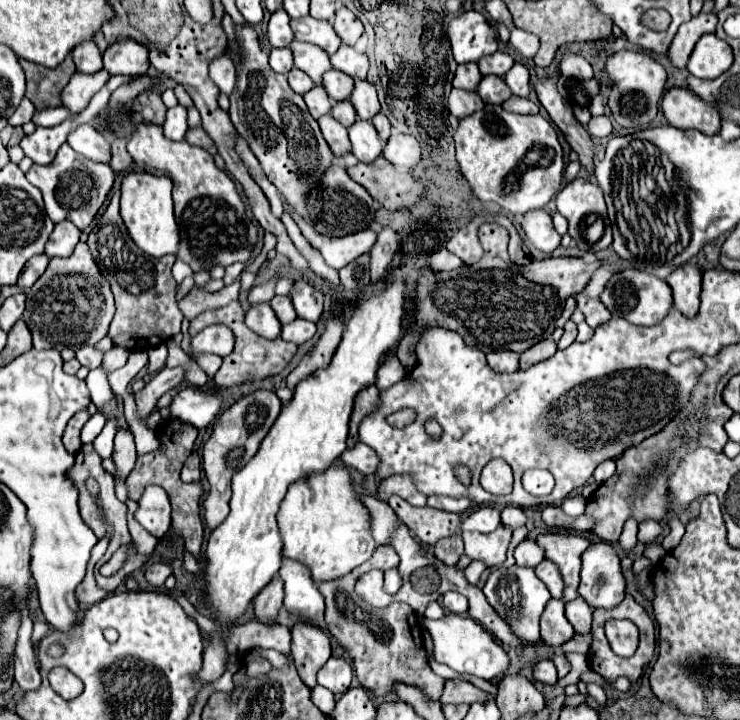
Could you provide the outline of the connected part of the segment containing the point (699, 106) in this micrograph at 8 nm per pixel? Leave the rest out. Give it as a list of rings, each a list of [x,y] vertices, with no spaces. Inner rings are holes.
[[[673,87],[665,93],[661,101],[661,109],[669,125],[677,129],[697,129],[707,135],[719,133],[721,115],[711,105],[699,99],[687,87]]]

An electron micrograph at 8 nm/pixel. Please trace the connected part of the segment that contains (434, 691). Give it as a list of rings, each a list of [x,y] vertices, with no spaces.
[[[381,545],[375,549],[373,557],[367,563],[355,567],[349,575],[319,583],[319,591],[323,593],[327,605],[325,623],[329,633],[351,653],[357,679],[365,689],[373,691],[375,695],[387,695],[391,693],[393,683],[401,681],[423,689],[429,699],[437,701],[443,693],[445,679],[435,675],[427,663],[421,625],[415,617],[415,611],[411,611],[407,603],[391,603],[385,609],[375,609],[355,593],[355,583],[363,573],[371,569],[385,571],[397,565],[399,565],[399,555],[395,553],[395,549],[391,545]]]

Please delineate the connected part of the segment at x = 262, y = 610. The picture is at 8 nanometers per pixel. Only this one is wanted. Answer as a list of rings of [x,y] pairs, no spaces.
[[[279,575],[271,579],[269,585],[265,585],[259,595],[253,599],[255,615],[261,621],[273,621],[277,611],[283,607],[283,581]]]

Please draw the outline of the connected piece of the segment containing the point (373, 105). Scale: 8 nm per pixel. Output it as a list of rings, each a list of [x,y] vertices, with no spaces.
[[[355,79],[355,87],[353,87],[353,93],[351,93],[349,101],[353,103],[359,119],[367,119],[369,121],[375,113],[379,113],[377,91],[369,81]]]

